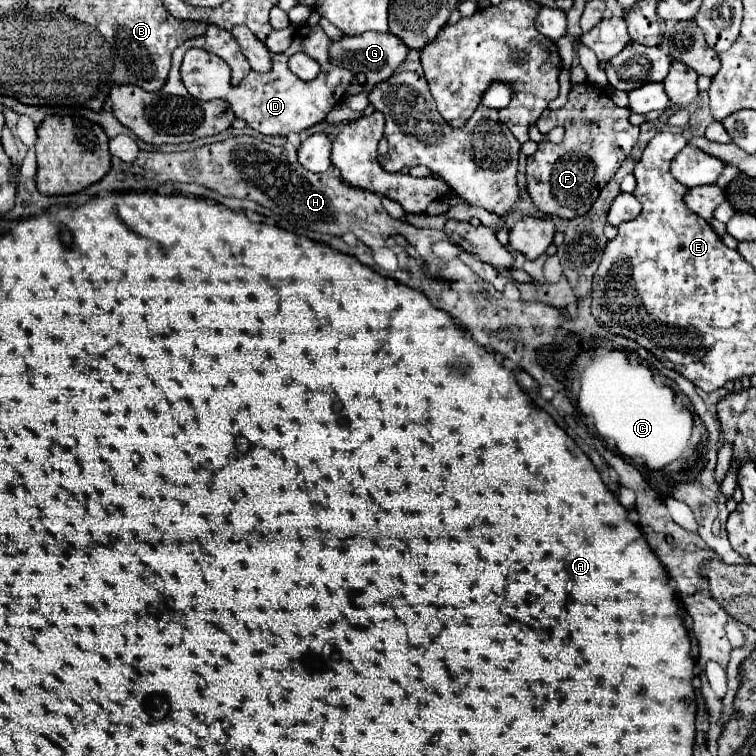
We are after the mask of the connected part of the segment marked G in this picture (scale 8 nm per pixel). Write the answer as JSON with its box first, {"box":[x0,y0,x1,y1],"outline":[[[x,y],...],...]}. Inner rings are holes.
{"box":[329,31,407,87],"outline":[[[367,31],[361,35],[341,35],[339,41],[331,41],[329,45],[329,61],[349,69],[351,73],[363,73],[367,77],[367,85],[373,87],[385,79],[389,79],[395,69],[405,61],[407,49],[399,37],[393,37],[393,33],[375,33]]]}

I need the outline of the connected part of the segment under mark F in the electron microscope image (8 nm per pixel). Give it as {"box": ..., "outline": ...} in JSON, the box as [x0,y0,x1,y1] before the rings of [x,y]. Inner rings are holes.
{"box":[527,83,639,219],"outline":[[[591,83],[571,87],[567,103],[561,109],[547,109],[537,119],[537,129],[543,135],[547,135],[553,127],[563,127],[565,137],[561,143],[541,141],[535,157],[527,159],[527,191],[541,213],[549,217],[575,219],[591,209],[601,189],[629,157],[633,145],[637,143],[639,127],[629,123],[627,107],[617,107],[607,89]]]}

